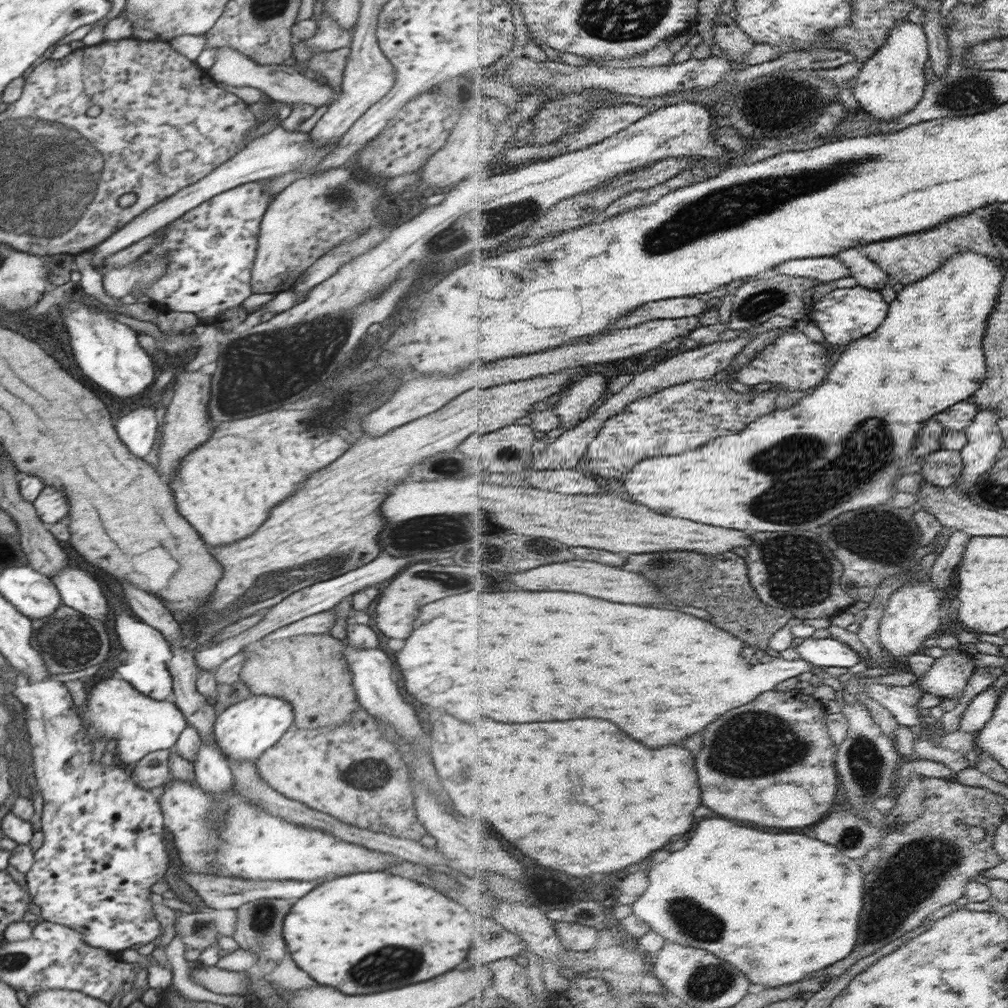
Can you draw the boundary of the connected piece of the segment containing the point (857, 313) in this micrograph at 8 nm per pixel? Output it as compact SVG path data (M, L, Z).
M857 285L851 288L839 288L823 296L809 307L809 320L816 324L830 344L850 345L878 330L891 311L891 303L885 299L883 291Z

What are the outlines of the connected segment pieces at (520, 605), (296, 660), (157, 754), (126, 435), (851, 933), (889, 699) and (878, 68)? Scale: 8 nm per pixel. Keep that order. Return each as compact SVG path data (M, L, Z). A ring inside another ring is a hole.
M464 592L456 596L448 596L426 604L418 618L414 620L414 630L406 638L402 650L396 652L396 662L404 676L404 688L422 704L432 708L442 708L462 722L476 720L476 716L496 718L498 722L550 722L550 720L574 720L574 718L608 718L620 724L626 732L642 740L644 744L652 744L652 748L670 746L688 738L688 734L698 734L708 728L718 716L740 708L742 704L750 704L765 692L774 690L779 684L804 674L814 672L814 666L809 660L786 660L784 657L768 652L760 647L744 642L739 636L734 636L710 620L696 618L692 614L680 610L664 610L664 608L648 608L638 604L618 604L610 600L598 600L594 596L578 594L578 592Z
M330 631L323 632L323 634L288 636L288 638L284 638L284 636L273 633L264 636L261 640L256 640L256 642L248 644L248 646L244 648L245 656L243 656L244 663L241 664L240 667L240 680L244 680L252 693L267 693L270 696L282 698L288 702L288 704L291 704L292 712L296 714L296 716L294 716L294 725L298 726L298 728L316 728L316 726L340 726L340 724L346 724L348 720L351 720L354 710L359 708L360 704L355 693L352 672L343 655L343 648L345 647L344 642L346 640L336 639L329 634Z
M172 749L156 750L147 754L135 765L133 781L142 788L156 788L169 778L169 758Z
M152 408L132 410L115 422L115 428L128 451L140 459L145 459L152 451L158 432L156 412Z
M712 818L712 820L704 820L698 830L696 836L692 838L692 842L688 844L688 848L674 852L666 862L660 862L658 866L654 866L652 874L650 874L650 890L636 902L633 911L642 920L650 924L651 928L664 937L666 943L676 943L688 945L690 947L716 952L720 958L730 960L734 966L738 966L742 972L746 972L754 984L768 984L771 987L782 986L782 984L794 984L800 982L818 970L824 970L826 966L832 966L844 958L848 958L856 944L858 944L858 936L860 936L860 914L864 910L864 884L866 884L866 876L862 870L867 870L863 865L860 866L856 860L852 860L850 856L846 856L844 852L840 852L840 848L826 844L818 838L810 838L806 834L792 834L792 832L762 832L762 830L754 830L748 826L738 826L732 820L726 818Z
M917 681L908 686L871 684L867 686L867 693L889 708L902 725L916 731L924 728L919 713L919 698L924 692L919 688Z
M906 21L897 26L888 44L872 59L862 66L857 78L853 81L853 92L858 103L866 112L878 120L889 121L904 116L922 100L926 76L924 62L928 60L928 44L923 25Z

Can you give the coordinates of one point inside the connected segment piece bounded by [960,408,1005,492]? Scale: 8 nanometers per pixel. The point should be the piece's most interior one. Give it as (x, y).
(984, 442)

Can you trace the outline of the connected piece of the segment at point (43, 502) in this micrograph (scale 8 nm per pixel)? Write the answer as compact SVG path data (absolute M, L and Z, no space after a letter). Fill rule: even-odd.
M45 486L32 504L40 521L48 527L61 522L69 514L69 500L65 492L51 486Z

